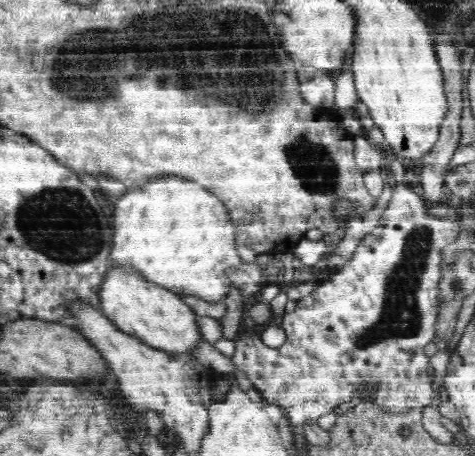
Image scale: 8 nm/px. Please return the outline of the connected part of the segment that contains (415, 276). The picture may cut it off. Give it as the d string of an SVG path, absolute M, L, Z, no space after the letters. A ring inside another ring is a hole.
M397 185L395 195L382 213L379 225L365 235L343 268L327 279L317 281L317 288L311 295L300 298L293 313L282 316L282 327L287 340L277 348L265 344L259 335L244 334L236 341L231 362L245 372L253 383L253 392L263 393L262 399L275 403L285 410L292 425L317 422L321 415L333 412L341 403L351 401L360 394L379 405L388 415L417 411L431 406L433 393L438 390L434 384L429 358L423 347L436 337L435 323L441 307L439 278L441 275L441 248L453 243L459 231L455 220L437 219L427 215L427 203L415 193L413 187ZM371 384L371 390L365 385Z

